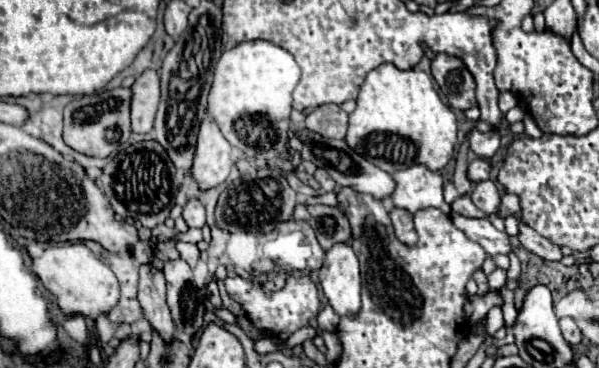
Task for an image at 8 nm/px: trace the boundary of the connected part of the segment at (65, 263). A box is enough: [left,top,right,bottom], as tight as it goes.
[33,244,119,320]

